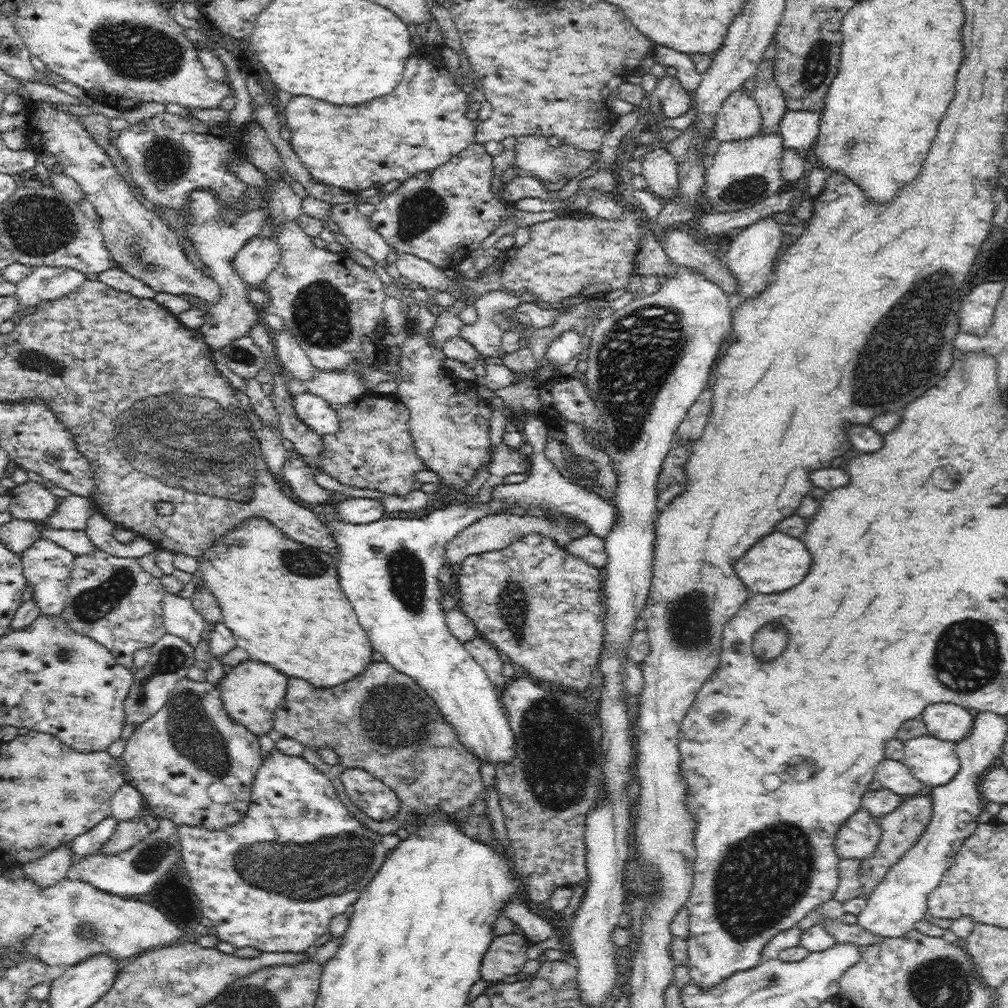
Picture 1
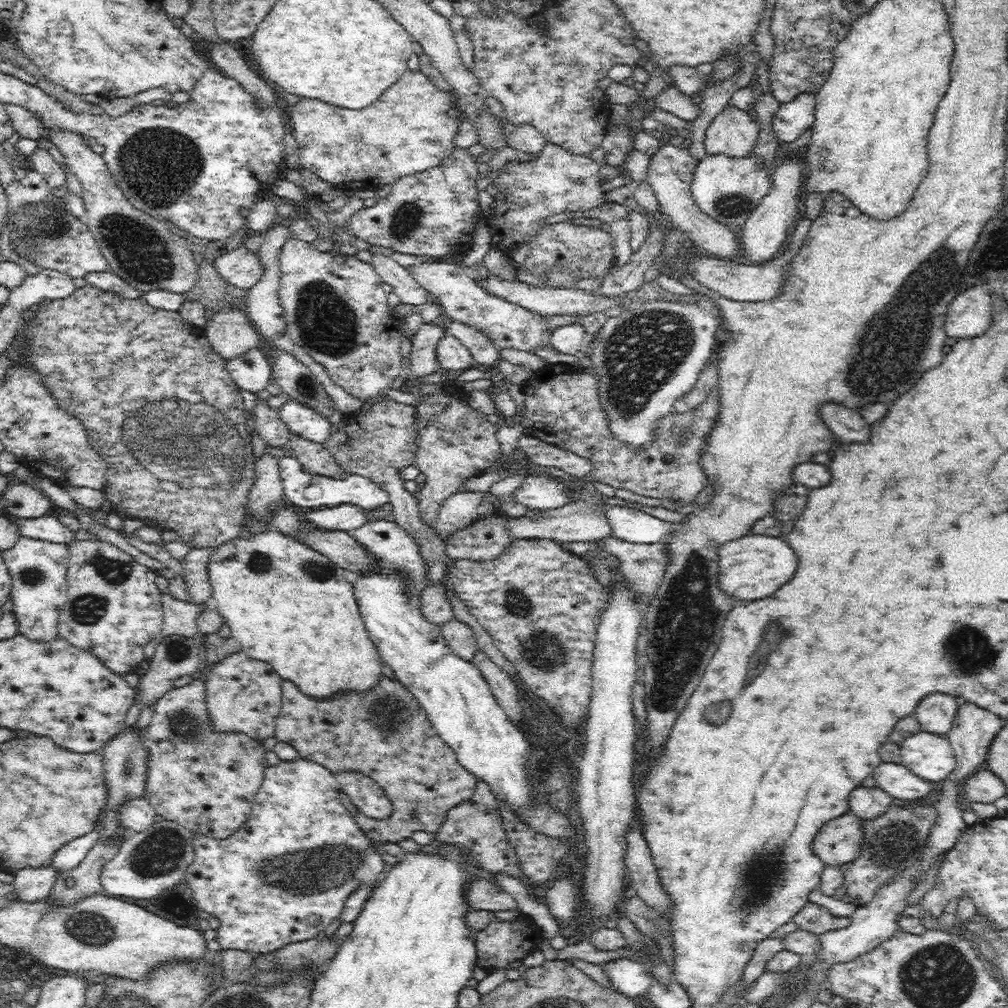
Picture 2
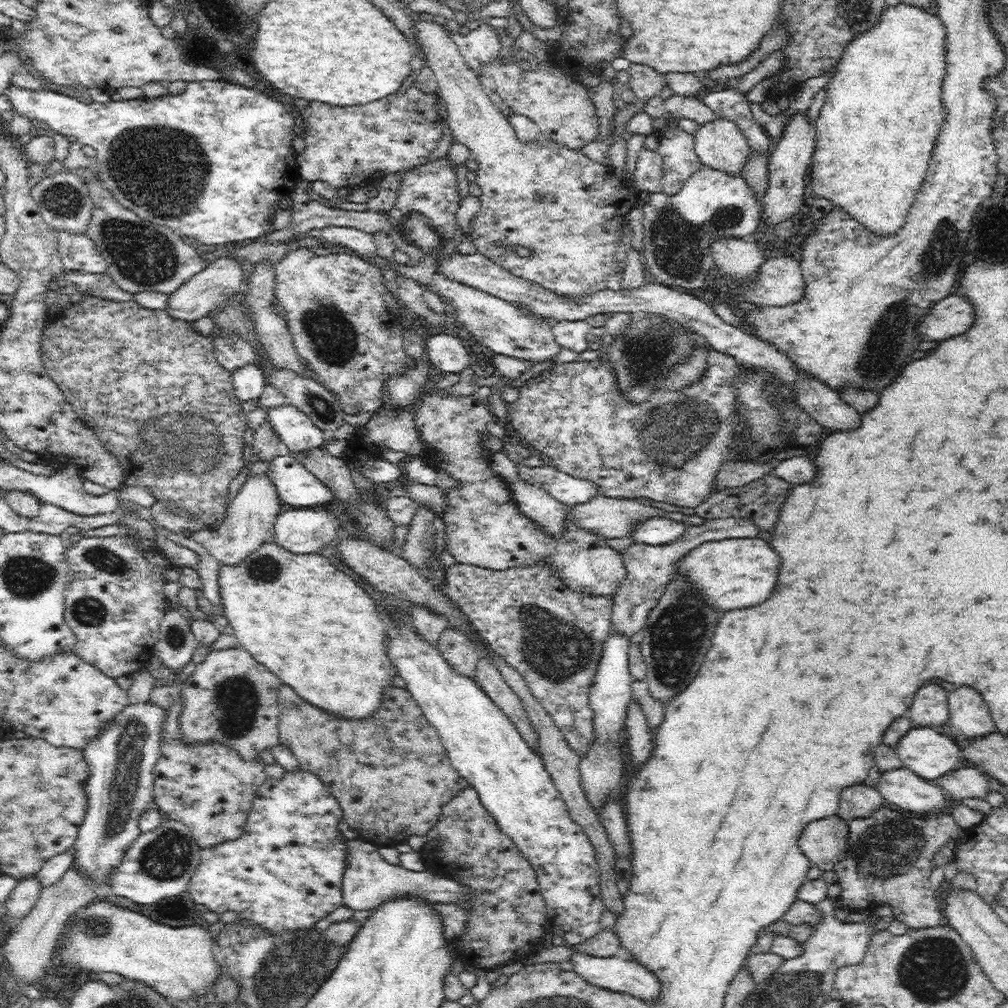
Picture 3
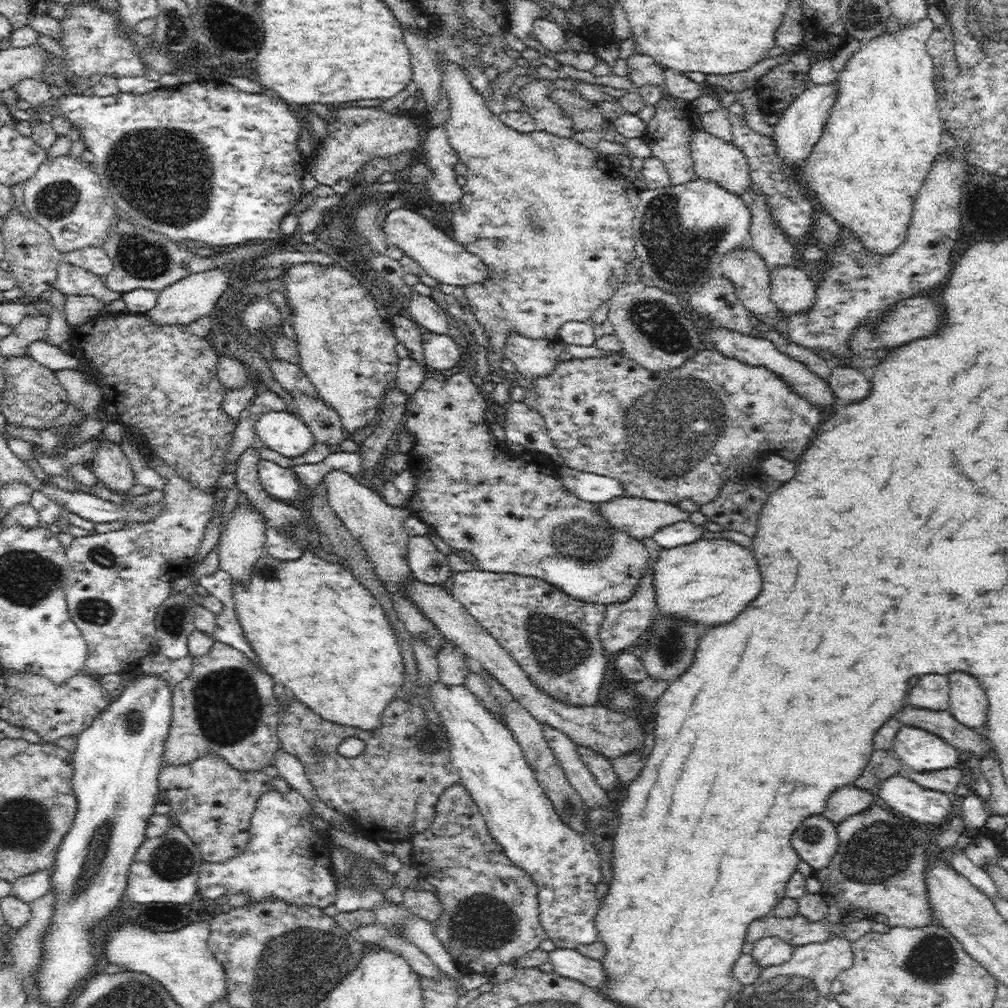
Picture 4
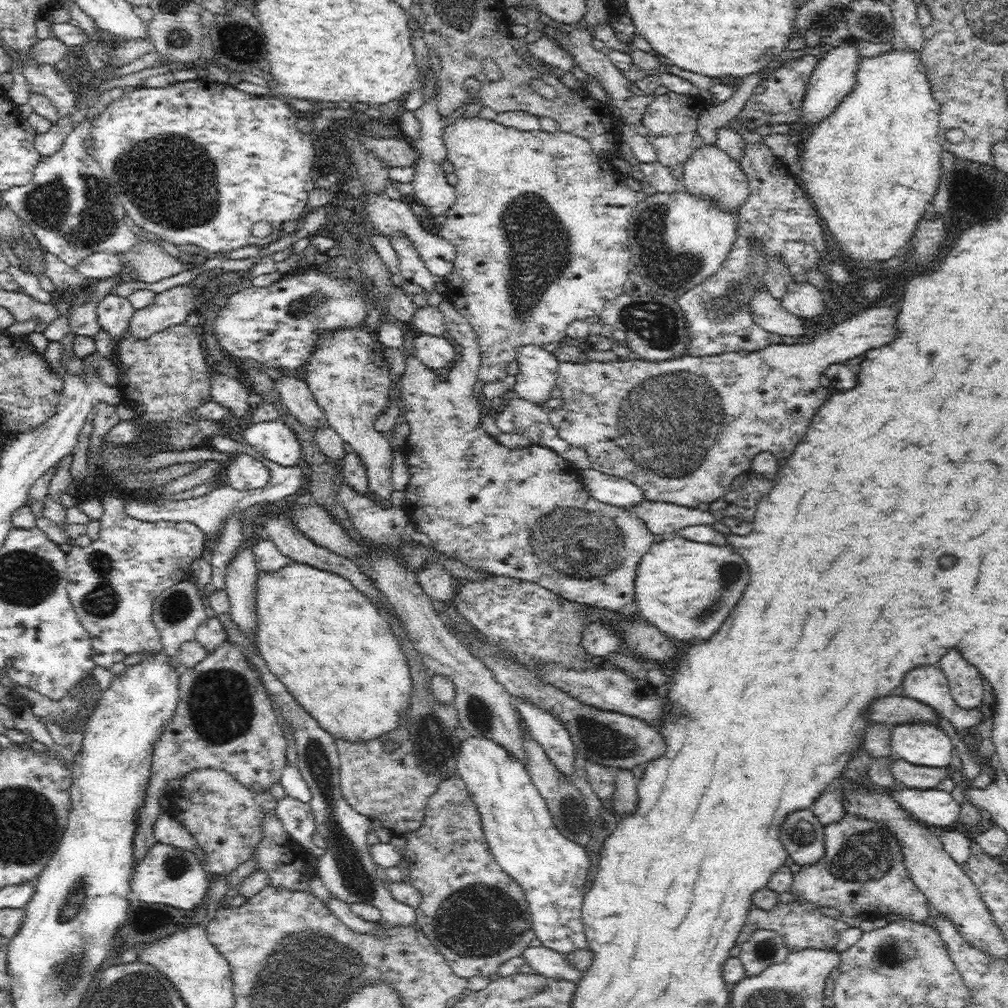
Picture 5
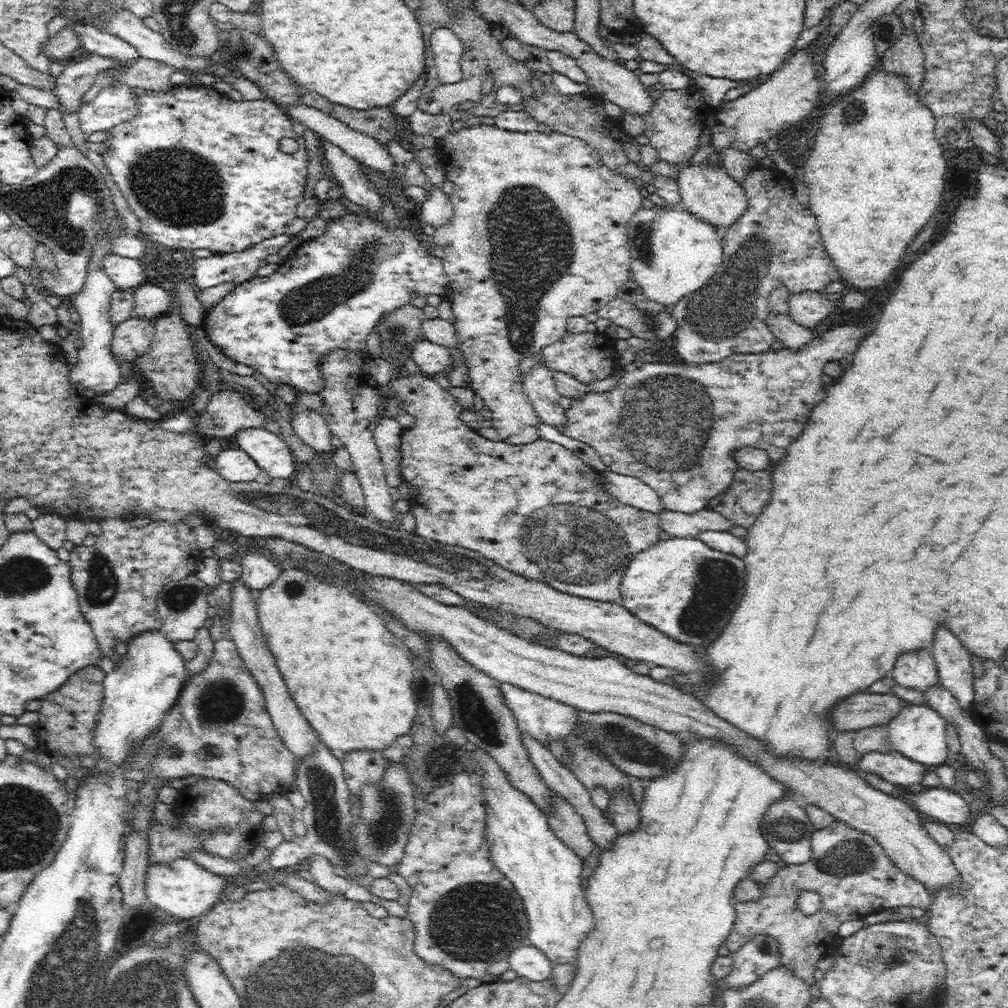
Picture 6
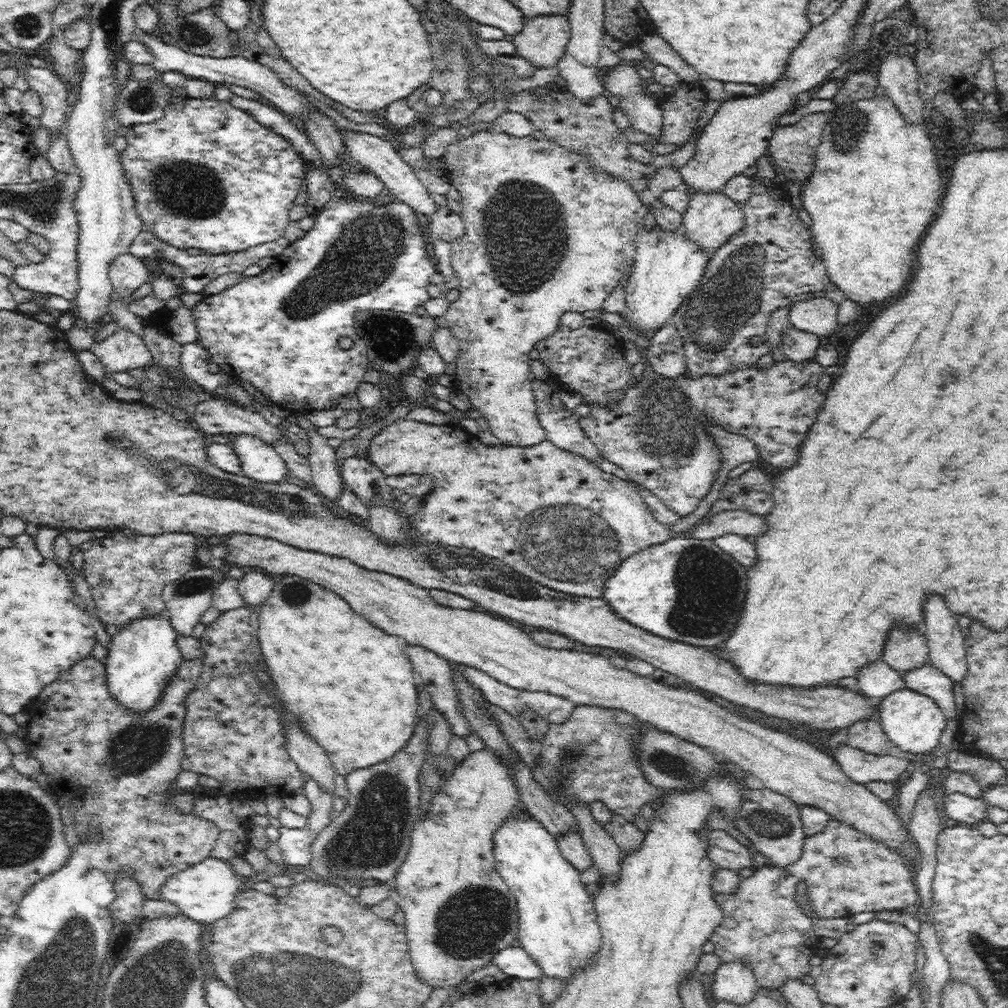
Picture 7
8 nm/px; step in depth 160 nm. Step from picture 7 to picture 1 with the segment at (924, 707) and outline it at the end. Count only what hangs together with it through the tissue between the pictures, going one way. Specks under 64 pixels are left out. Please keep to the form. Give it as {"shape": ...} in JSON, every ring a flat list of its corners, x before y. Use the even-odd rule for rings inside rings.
{"shape":[[928,734,903,743,902,762,924,784,925,789,950,782,960,770,954,741,940,740]]}

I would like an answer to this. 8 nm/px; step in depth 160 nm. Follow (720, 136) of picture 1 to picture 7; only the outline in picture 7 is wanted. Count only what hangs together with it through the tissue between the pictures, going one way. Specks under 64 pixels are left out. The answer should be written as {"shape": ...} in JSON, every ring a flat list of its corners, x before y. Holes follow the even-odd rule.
{"shape":[[694,191,690,194,689,204,683,214,682,230,688,235,688,239,698,243,704,251,714,252,744,226,745,215,740,204,722,191,709,193]]}

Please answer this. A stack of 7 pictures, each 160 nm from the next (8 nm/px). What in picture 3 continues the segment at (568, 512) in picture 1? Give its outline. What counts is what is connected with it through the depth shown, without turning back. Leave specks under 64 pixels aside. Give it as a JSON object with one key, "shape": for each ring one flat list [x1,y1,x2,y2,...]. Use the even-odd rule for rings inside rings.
{"shape":[[653,516,638,521,631,536,638,543,658,546,674,542,681,534,684,534,685,528,686,525,682,521]]}

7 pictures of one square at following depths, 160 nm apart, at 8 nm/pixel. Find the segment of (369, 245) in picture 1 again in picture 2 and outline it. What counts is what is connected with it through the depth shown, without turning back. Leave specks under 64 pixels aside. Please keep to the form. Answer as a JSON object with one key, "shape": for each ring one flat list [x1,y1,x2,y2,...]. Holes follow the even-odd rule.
{"shape":[[372,245,369,250,373,253,371,263,378,276,380,276,383,283,392,286,393,292,398,295,401,302,416,306,428,302,426,299,428,291,412,278,408,268,402,267,390,256,380,253,380,251,374,252]]}

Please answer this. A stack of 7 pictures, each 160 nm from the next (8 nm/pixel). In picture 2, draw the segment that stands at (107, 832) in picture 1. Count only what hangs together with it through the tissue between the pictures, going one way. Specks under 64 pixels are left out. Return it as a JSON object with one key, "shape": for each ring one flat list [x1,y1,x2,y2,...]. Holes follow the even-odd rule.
{"shape":[[95,828,93,832,70,841,56,852,50,862,58,869,58,872,76,868,99,841,100,834,101,830]]}

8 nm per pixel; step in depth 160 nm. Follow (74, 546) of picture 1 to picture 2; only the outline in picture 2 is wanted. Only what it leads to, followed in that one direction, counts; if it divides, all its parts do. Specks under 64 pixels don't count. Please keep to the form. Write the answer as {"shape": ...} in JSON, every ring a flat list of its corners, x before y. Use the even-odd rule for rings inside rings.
{"shape":[[51,510,38,518,17,518,10,516,10,521,20,529,22,536,32,539,47,540,60,544,70,544,75,540,74,531,71,531]]}

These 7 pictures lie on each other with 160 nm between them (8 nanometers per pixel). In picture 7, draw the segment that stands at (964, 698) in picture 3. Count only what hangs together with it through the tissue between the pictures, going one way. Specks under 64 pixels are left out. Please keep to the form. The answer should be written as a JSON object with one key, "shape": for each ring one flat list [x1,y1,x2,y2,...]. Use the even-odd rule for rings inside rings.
{"shape":[[930,596,924,604,925,637,929,662,949,676,956,685,964,680,968,670,965,634,958,620,940,596]]}

